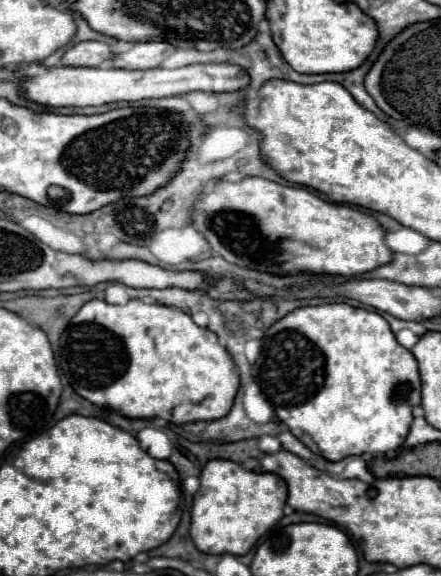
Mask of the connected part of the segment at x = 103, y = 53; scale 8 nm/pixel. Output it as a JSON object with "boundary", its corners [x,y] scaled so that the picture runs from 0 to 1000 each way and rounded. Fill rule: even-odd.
{"boundary":[[[177,73],[159,80],[145,97],[145,115],[227,115],[254,101],[254,87],[240,73]]]}

